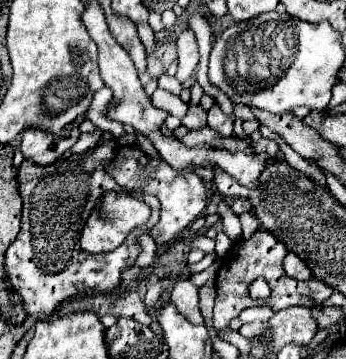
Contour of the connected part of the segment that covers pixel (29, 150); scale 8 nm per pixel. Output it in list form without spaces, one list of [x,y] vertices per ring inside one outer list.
[[[74,128],[70,138],[62,138],[58,134],[50,134],[50,132],[42,132],[42,130],[26,130],[22,134],[22,154],[24,158],[30,158],[42,166],[46,164],[54,164],[66,150],[70,150],[74,146],[74,142],[78,140],[80,130]]]

